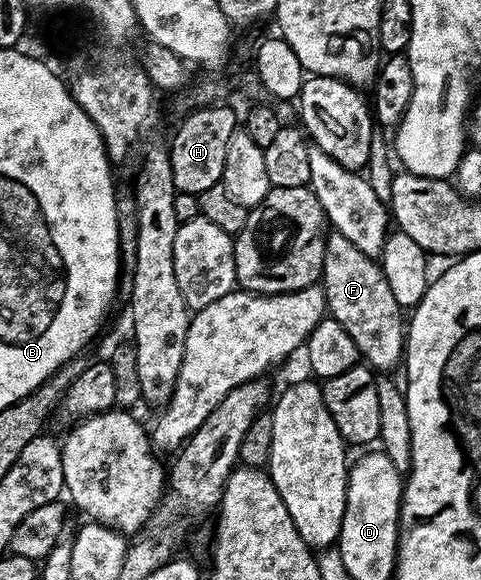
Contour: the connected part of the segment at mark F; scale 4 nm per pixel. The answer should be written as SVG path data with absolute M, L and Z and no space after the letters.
M327 234L320 286L326 294L329 318L340 321L340 325L348 329L352 341L356 341L359 356L375 372L390 373L397 363L399 366L403 362L408 330L404 322L404 309L397 303L377 258L360 253L348 237Z

